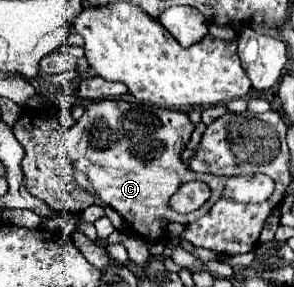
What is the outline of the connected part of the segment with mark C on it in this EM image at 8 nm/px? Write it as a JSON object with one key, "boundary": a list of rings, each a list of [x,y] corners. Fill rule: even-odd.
{"boundary":[[[102,99],[84,105],[84,115],[70,129],[62,127],[56,119],[46,119],[42,109],[28,109],[24,113],[36,113],[36,163],[32,163],[32,167],[40,167],[40,191],[32,191],[32,187],[28,187],[28,191],[57,212],[82,213],[94,203],[94,197],[81,186],[80,180],[90,181],[100,201],[116,209],[124,217],[126,227],[138,237],[144,237],[146,243],[154,243],[164,235],[160,219],[188,225],[206,215],[216,199],[226,197],[232,201],[260,203],[274,191],[274,185],[266,175],[212,177],[188,171],[180,153],[184,151],[194,125],[188,121],[186,113],[180,111],[160,111],[158,107],[132,101]],[[194,179],[210,185],[210,201],[188,215],[172,211],[168,201],[174,191],[168,189],[168,181],[186,183]]]}

